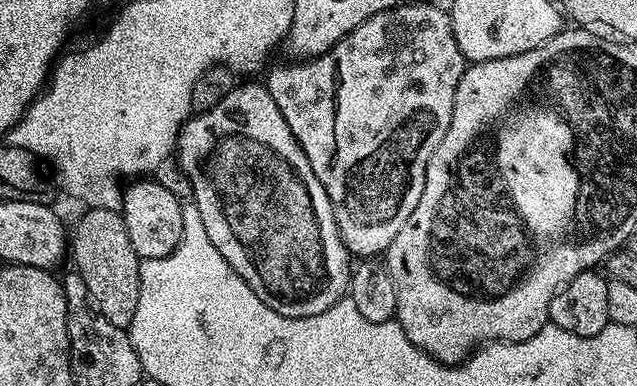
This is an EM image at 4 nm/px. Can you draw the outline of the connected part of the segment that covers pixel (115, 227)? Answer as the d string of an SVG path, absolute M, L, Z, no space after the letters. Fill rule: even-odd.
M90 209L77 221L77 226L71 229L71 261L72 268L87 283L89 300L94 309L100 313L107 323L115 323L115 327L128 330L131 319L135 319L135 307L139 307L139 287L141 286L141 262L135 247L131 247L131 239L127 236L125 220L117 209Z

